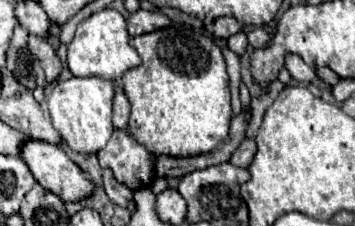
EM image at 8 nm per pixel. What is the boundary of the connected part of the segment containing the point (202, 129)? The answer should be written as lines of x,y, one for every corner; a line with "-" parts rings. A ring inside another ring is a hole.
170,26
130,38
130,44
142,58
138,68
132,68
122,76
122,88
132,106
128,120
132,138
156,156
198,156
212,152
228,136
232,118
226,62
216,42
202,32
194,32
190,26

